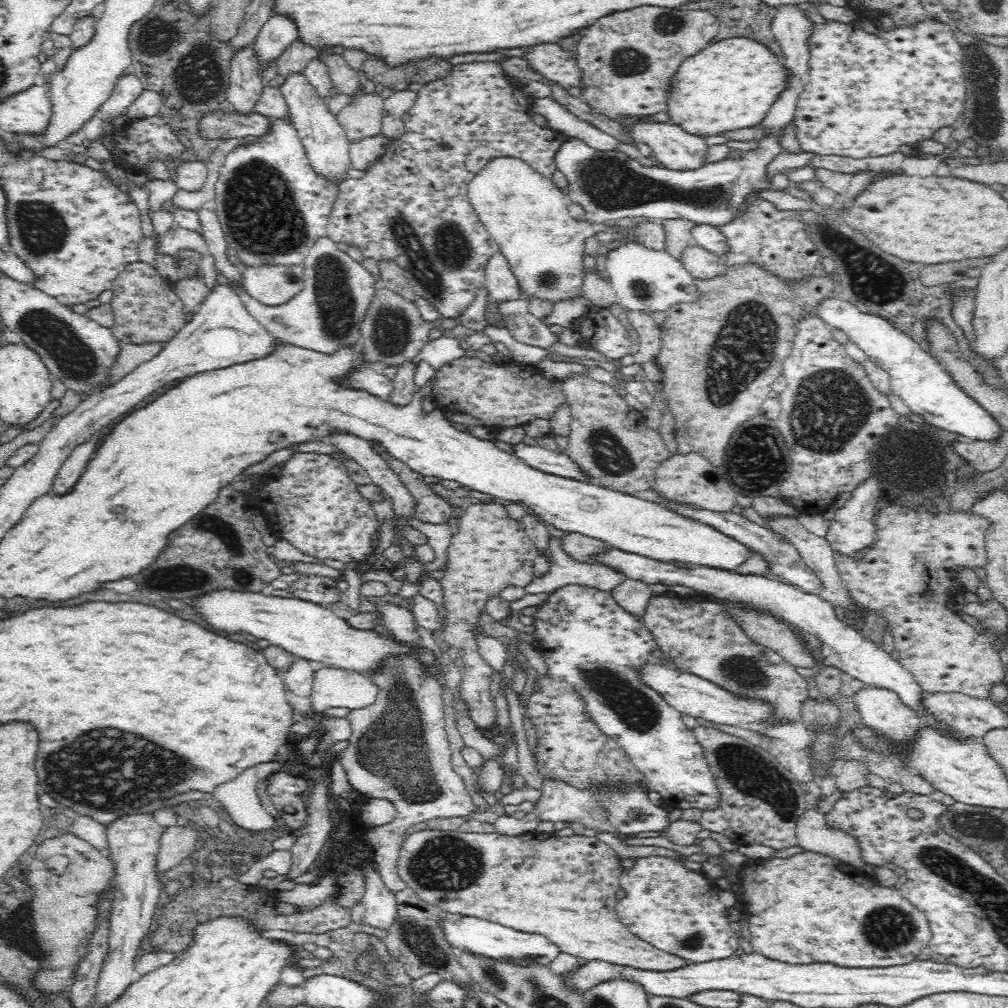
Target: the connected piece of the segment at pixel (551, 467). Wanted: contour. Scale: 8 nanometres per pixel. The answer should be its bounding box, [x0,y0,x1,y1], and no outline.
[509,442,588,481]

